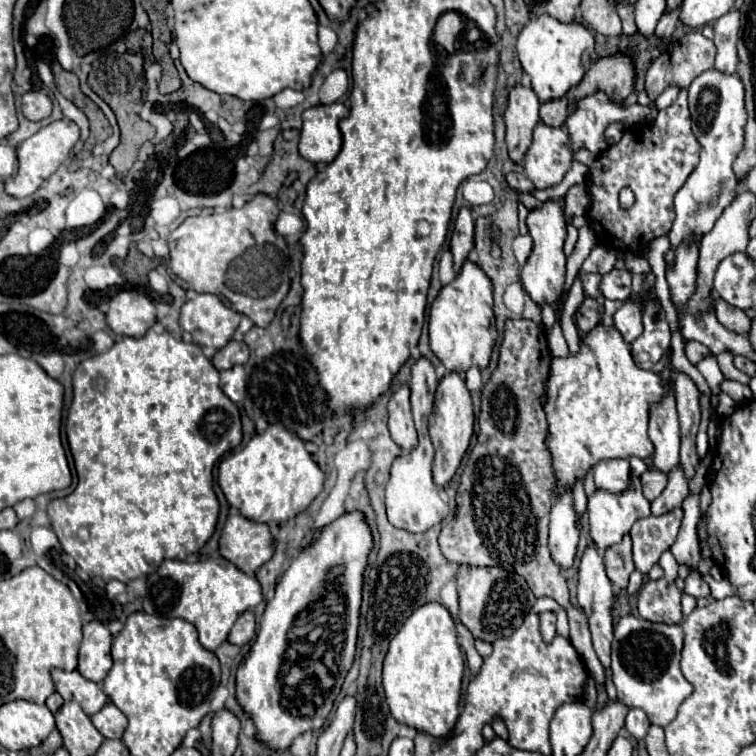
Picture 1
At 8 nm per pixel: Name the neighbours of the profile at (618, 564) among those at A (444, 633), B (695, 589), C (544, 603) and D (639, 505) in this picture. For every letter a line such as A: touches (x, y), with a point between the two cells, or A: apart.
A: apart
B: apart
C: apart
D: touches (616, 544)

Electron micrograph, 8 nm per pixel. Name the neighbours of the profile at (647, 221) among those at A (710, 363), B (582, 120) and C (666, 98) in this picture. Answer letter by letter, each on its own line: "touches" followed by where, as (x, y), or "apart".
A: apart
B: touches (602, 152)
C: touches (672, 102)

